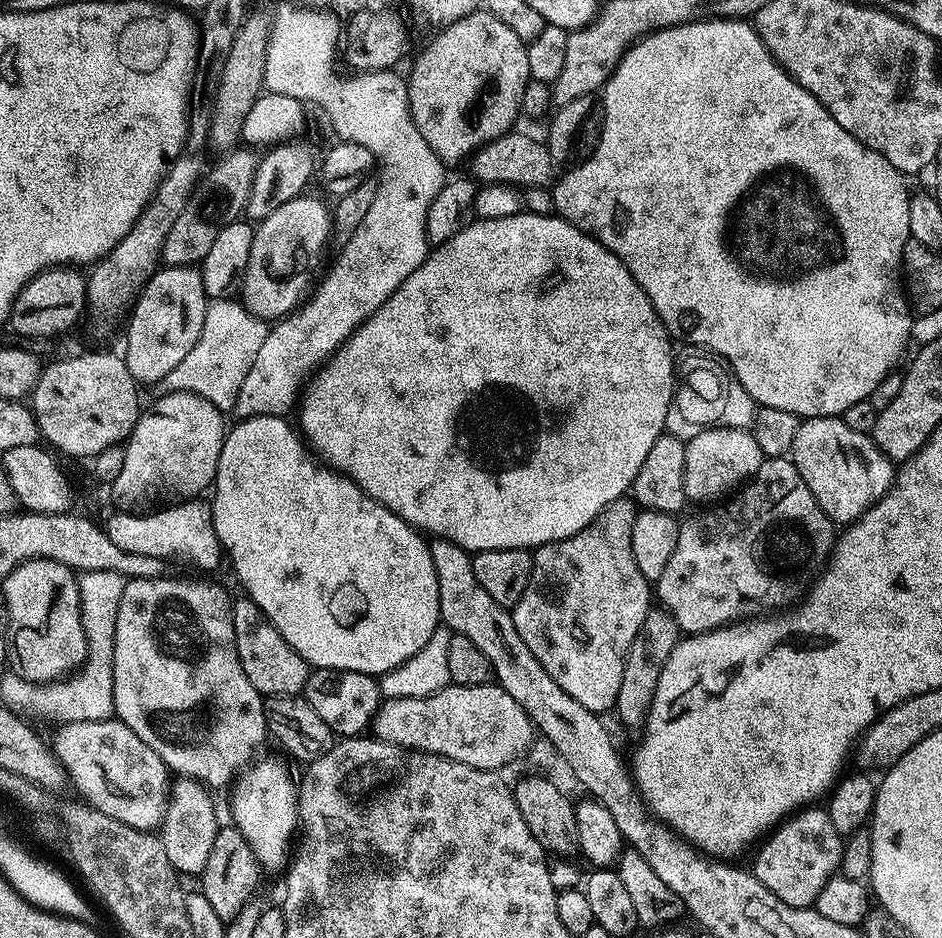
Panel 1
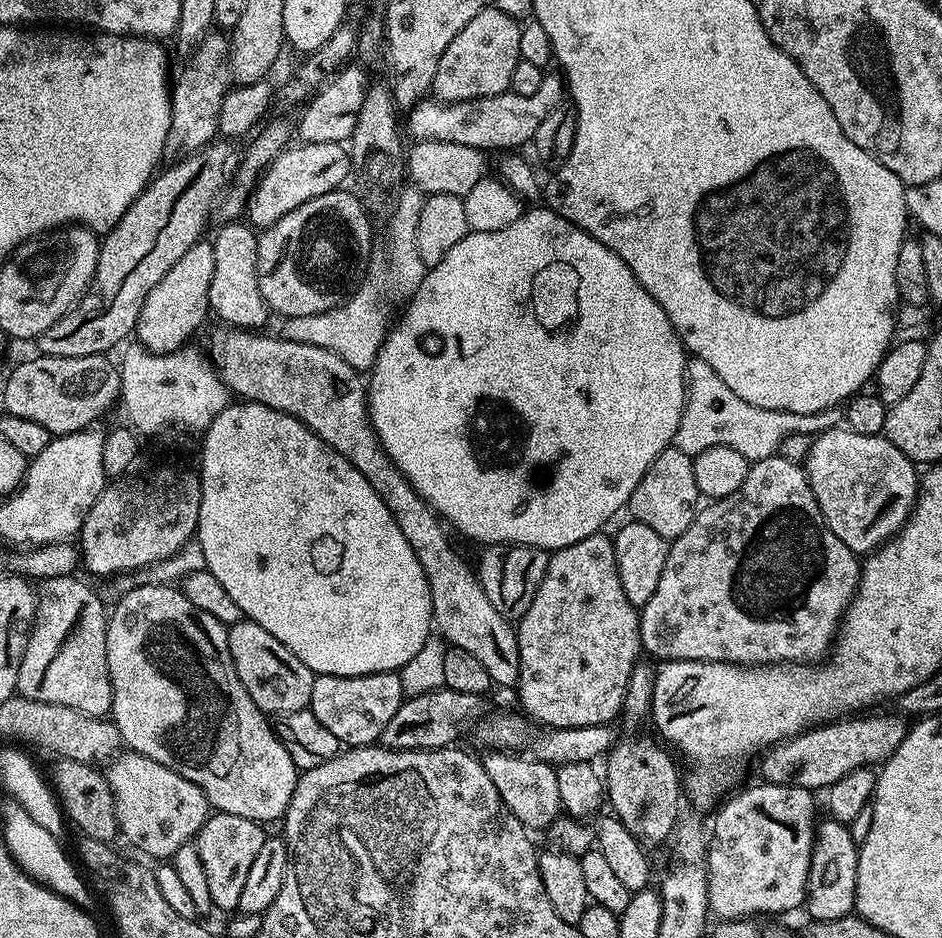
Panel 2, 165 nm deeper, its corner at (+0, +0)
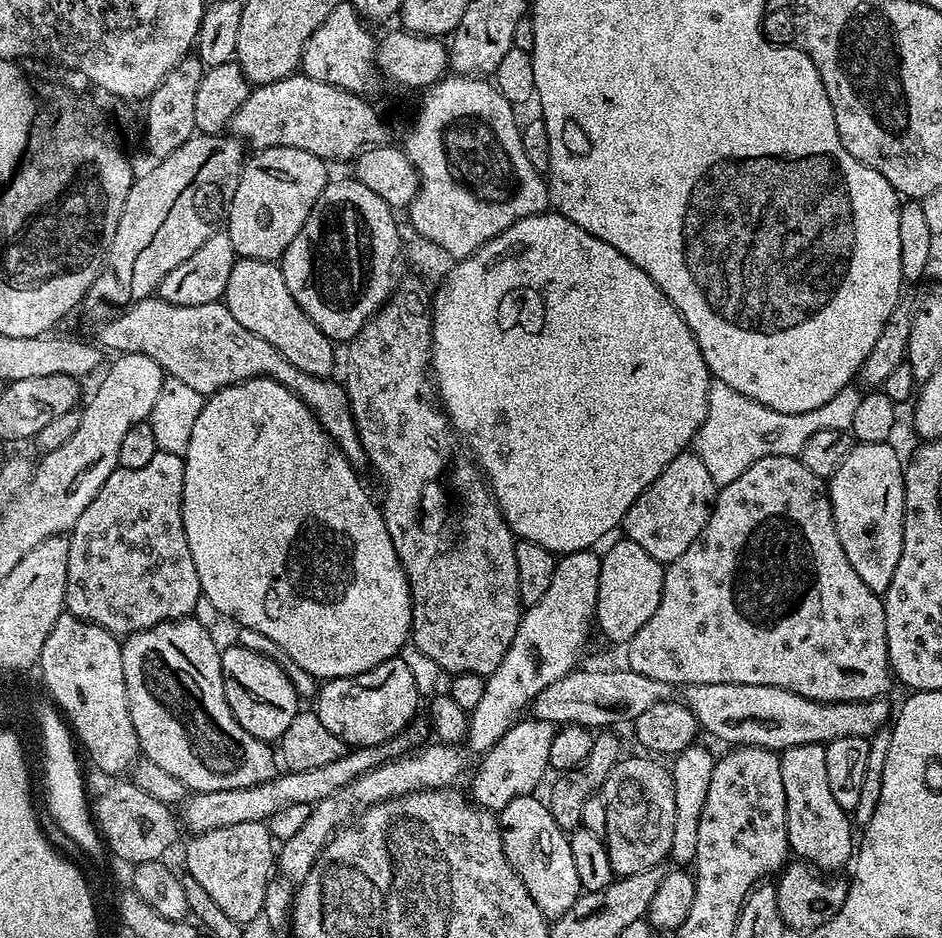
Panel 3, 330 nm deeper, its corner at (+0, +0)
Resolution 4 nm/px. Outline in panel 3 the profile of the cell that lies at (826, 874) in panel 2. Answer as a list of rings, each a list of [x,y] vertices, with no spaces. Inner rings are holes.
[[[803,744],[783,749],[779,757],[782,786],[786,790],[788,847],[813,868],[825,874],[835,873],[835,868],[842,867],[844,863],[847,865],[853,859],[854,824],[849,813],[838,806],[830,791],[830,781],[826,775],[826,747],[823,744]]]

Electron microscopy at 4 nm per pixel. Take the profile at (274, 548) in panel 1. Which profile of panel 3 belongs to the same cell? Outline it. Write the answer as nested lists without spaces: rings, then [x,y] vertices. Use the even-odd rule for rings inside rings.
[[[255,376],[234,386],[226,386],[205,399],[202,414],[198,414],[198,422],[194,422],[190,446],[185,450],[183,458],[182,522],[186,530],[186,542],[190,542],[190,554],[194,554],[202,596],[214,604],[222,617],[232,622],[237,620],[239,627],[249,627],[266,634],[298,666],[302,666],[303,670],[320,682],[362,674],[401,655],[400,647],[409,643],[412,630],[412,595],[404,567],[394,550],[394,542],[390,542],[384,513],[377,501],[375,504],[368,497],[367,490],[356,477],[357,469],[344,457],[336,441],[329,438],[316,413],[306,406],[306,402],[268,376]]]

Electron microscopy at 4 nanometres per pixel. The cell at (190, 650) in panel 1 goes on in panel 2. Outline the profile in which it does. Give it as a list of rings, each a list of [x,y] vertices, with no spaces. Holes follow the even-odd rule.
[[[167,583],[132,586],[132,589],[117,602],[116,609],[111,609],[106,630],[106,662],[112,683],[110,720],[116,724],[121,732],[123,743],[131,751],[142,754],[146,758],[154,758],[154,762],[162,762],[162,766],[182,774],[182,778],[197,784],[202,794],[206,794],[209,805],[215,811],[238,814],[238,818],[250,818],[261,826],[268,826],[271,820],[279,821],[288,811],[298,775],[296,763],[290,758],[286,746],[282,746],[282,742],[277,738],[269,717],[261,708],[254,706],[246,686],[242,686],[234,670],[234,662],[230,658],[228,628],[222,622],[218,622],[214,614],[206,614],[206,610],[198,610],[198,606],[194,606],[194,602],[190,602],[179,587],[174,587]]]

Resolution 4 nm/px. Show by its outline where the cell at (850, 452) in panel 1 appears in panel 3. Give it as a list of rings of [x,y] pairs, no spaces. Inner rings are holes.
[[[853,443],[846,458],[842,458],[842,466],[827,481],[842,550],[846,550],[858,578],[877,594],[888,591],[894,570],[898,570],[898,558],[902,558],[904,541],[905,461],[890,445]]]

